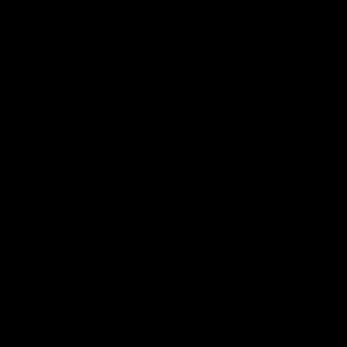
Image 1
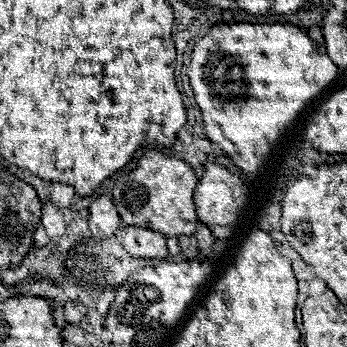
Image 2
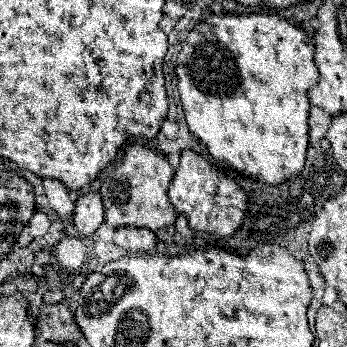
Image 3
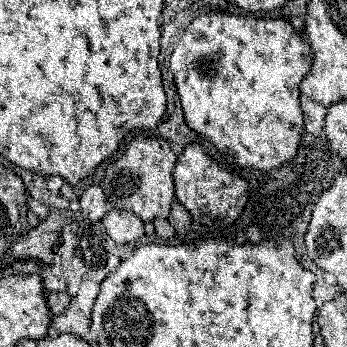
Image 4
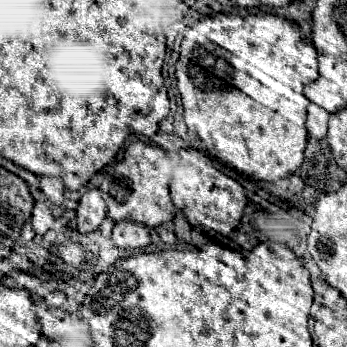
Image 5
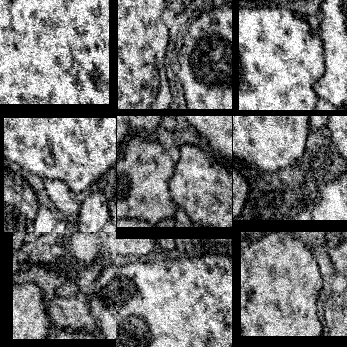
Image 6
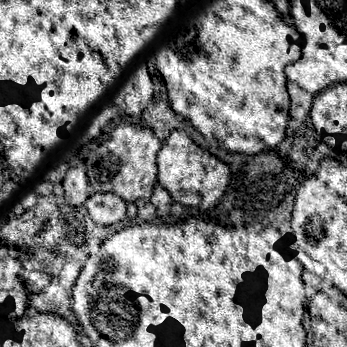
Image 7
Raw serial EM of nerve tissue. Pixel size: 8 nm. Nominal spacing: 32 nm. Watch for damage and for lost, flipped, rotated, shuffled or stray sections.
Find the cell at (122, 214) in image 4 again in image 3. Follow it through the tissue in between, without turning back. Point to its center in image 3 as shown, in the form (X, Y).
(130, 238)

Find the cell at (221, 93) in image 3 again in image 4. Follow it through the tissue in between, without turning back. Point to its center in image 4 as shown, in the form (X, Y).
(239, 77)

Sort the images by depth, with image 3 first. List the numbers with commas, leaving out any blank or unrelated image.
3, 6, 5, 2, 7, 4

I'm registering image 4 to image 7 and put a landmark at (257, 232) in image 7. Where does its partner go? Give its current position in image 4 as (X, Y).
(272, 248)

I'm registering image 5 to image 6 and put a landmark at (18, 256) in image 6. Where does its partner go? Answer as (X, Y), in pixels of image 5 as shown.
(5, 264)

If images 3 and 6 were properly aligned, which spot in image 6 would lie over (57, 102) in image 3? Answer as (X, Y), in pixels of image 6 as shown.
(50, 90)

